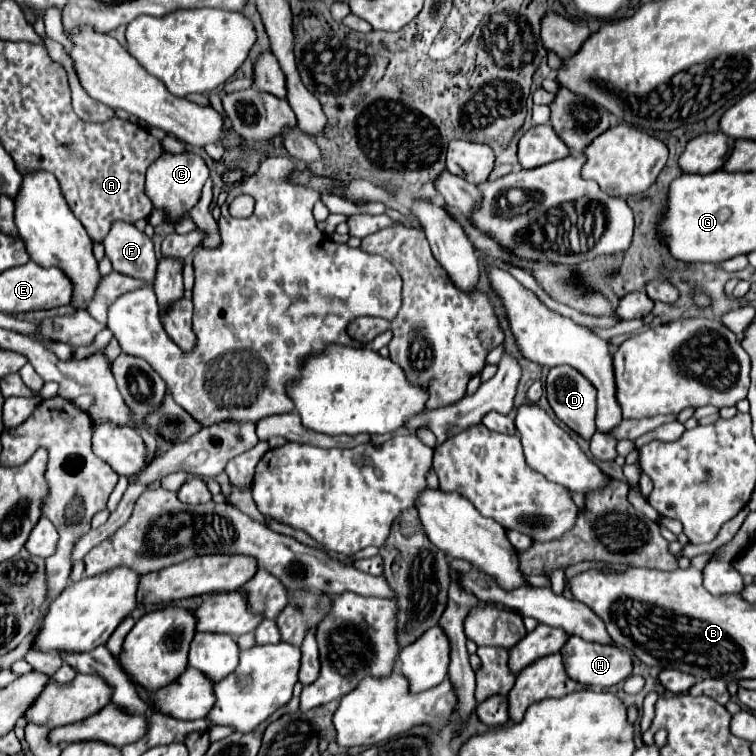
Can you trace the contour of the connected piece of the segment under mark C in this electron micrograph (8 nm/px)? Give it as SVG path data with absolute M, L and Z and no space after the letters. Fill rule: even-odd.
M163 151L163 155L147 169L145 191L149 193L149 199L153 201L153 205L165 209L169 213L169 221L175 223L199 201L199 195L207 177L209 177L209 167L201 155L191 151L185 151L185 153Z

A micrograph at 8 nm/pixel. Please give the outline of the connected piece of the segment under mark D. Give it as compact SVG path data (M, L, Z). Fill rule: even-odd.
M557 365L547 375L547 399L555 415L577 431L583 439L591 439L595 427L595 389L571 365Z

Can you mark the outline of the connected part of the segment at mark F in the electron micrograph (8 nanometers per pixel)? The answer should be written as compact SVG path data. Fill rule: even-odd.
M113 221L111 231L103 239L103 247L115 271L153 285L153 277L157 271L153 241L133 223Z

